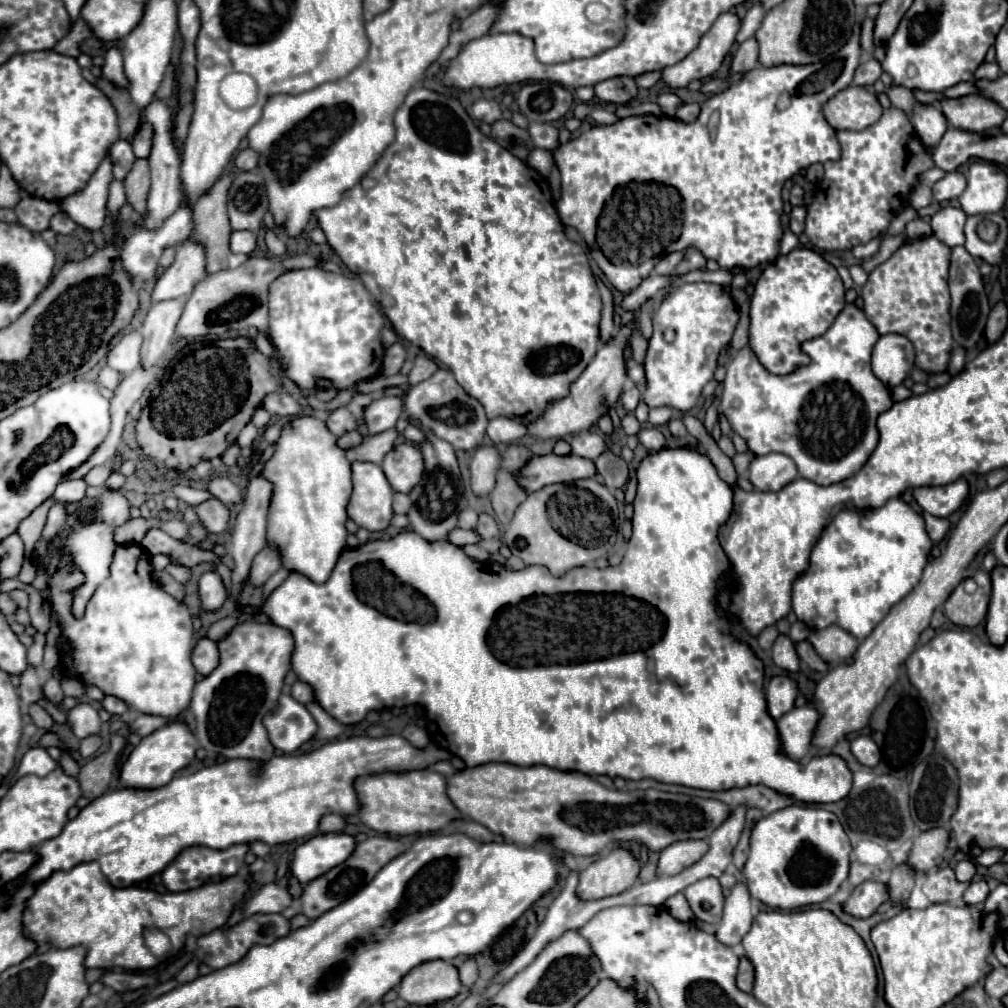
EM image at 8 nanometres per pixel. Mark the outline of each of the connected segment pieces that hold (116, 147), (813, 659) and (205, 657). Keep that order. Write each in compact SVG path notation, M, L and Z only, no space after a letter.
M117 140L111 146L111 162L113 162L113 178L115 180L123 180L127 176L127 172L131 170L133 162L135 162L135 154L131 150L131 142Z
M807 640L797 642L797 644L795 644L795 650L797 650L801 662L805 662L809 668L813 668L813 670L817 670L817 672L827 672L827 662L823 662L823 660L817 656L815 648L813 648Z
M201 638L195 648L193 648L193 666L201 676L211 674L211 670L215 670L215 666L219 664L219 652L217 652L217 644L209 638Z

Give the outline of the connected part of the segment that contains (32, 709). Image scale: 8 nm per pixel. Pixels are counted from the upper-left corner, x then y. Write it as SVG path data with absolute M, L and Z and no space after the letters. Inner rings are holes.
M31 704L29 706L29 716L31 720L39 726L39 728L49 728L53 724L53 718L45 712L45 708L41 708L39 704Z

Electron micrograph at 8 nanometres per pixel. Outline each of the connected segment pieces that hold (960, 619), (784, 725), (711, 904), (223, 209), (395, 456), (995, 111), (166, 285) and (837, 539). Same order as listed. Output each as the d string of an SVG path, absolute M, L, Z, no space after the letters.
M983 570L975 572L975 582L977 582L977 590L973 594L967 594L963 590L963 584L959 584L949 596L949 600L945 602L945 616L957 626L973 628L981 624L987 616L987 606L991 598L989 572Z
M813 704L793 708L791 712L783 714L783 718L777 720L783 752L791 756L793 760L801 760L803 756L815 756L821 750L815 750L811 746L811 734L815 732L815 726L819 722L819 712Z
M703 878L685 888L685 898L693 910L693 914L711 924L719 924L725 896L721 892L721 884L717 878Z
M223 176L205 196L201 196L193 206L193 218L195 218L195 230L191 238L195 242L203 242L207 246L207 274L213 274L217 270L225 268L225 258L229 256L229 236L231 226L227 218L227 188L231 184L233 176Z
M413 444L395 446L381 464L391 488L395 492L411 492L423 476L423 456Z
M967 94L953 100L943 98L941 110L951 126L975 134L995 130L1007 118L1007 112L1001 106L979 94Z
M183 242L177 248L175 262L159 276L151 300L173 300L189 296L195 284L205 276L205 250L195 242Z
M891 498L885 506L875 510L843 510L825 526L811 550L809 570L793 584L793 612L809 628L825 628L829 624L837 624L861 642L887 616L887 612L919 584L931 546L933 542L925 530L923 518L899 498Z

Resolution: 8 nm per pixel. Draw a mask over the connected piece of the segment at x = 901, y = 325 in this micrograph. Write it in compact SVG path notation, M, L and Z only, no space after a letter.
M923 236L907 240L889 260L875 266L863 286L865 314L877 326L879 334L901 334L915 346L915 366L927 374L939 374L947 370L953 336L951 336L951 296L947 288L951 248L937 236Z

